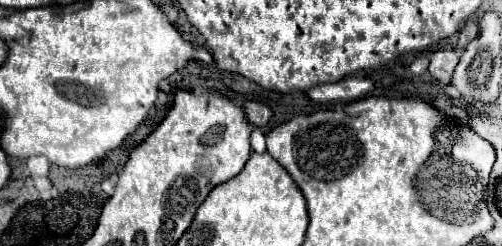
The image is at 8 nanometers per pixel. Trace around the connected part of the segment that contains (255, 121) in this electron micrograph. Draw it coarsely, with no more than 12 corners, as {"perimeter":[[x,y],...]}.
{"perimeter":[[245,102],[245,120],[251,126],[265,126],[271,108],[261,102]]}

